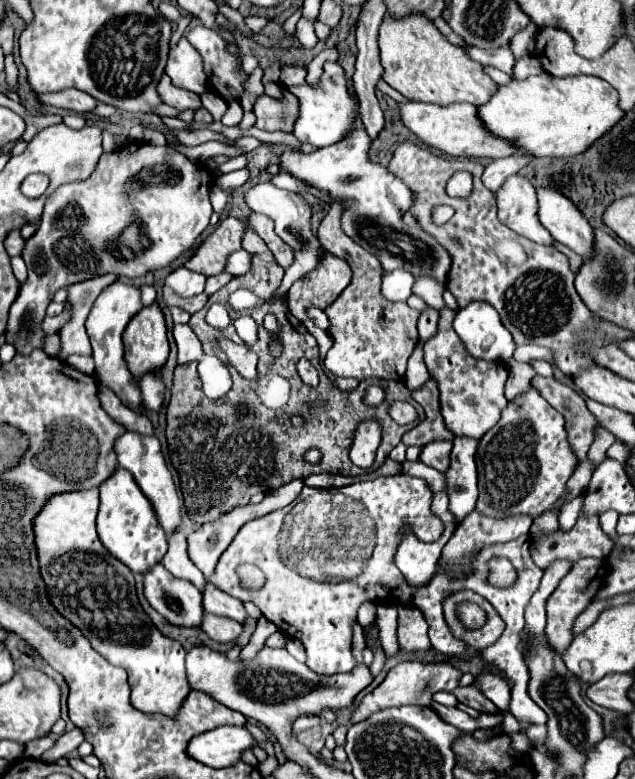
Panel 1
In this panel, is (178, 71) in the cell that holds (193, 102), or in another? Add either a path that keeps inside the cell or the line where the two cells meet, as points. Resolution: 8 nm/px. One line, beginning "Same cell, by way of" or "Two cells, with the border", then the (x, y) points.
Two cells, with the border (164, 74), (167, 74), (171, 78), (171, 81), (177, 87), (180, 87), (184, 90), (189, 90), (190, 92), (196, 93), (200, 96)

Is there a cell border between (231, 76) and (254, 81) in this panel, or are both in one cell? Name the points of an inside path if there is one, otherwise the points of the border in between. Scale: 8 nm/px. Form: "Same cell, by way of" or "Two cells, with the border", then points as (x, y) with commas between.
Two cells, with the border (244, 113), (244, 110), (242, 109), (242, 106), (240, 104), (240, 96), (244, 91), (243, 83), (246, 81), (248, 74)

